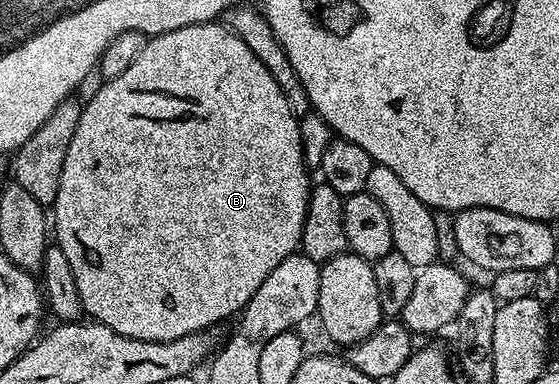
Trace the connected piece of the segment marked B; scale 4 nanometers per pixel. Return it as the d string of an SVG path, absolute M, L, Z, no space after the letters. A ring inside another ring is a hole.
M220 20L195 23L191 27L179 27L175 31L150 36L146 40L143 51L139 51L139 55L135 55L135 63L131 63L131 67L127 67L127 71L123 71L123 75L106 80L104 84L105 86L89 102L84 102L79 115L79 127L75 127L75 139L71 139L71 147L67 147L67 159L63 163L57 198L51 206L51 225L54 230L57 228L55 244L63 251L63 255L71 267L71 275L75 279L75 287L79 291L81 308L92 320L111 327L111 331L119 331L119 335L127 335L131 339L170 341L171 339L183 339L183 335L212 330L217 327L213 325L227 320L232 313L234 315L240 314L248 301L255 295L255 291L258 291L259 287L262 286L267 275L271 274L271 271L278 267L283 259L287 259L288 256L298 252L301 236L303 235L303 223L309 206L309 191L311 188L311 180L309 181L311 170L304 161L298 114L291 111L279 83L275 83L271 71L267 71L267 67L263 67L263 59L259 59L259 55L255 55L255 51L251 51L251 47L247 47L247 43L243 43L243 39L239 39L239 35L235 35L233 30Z

